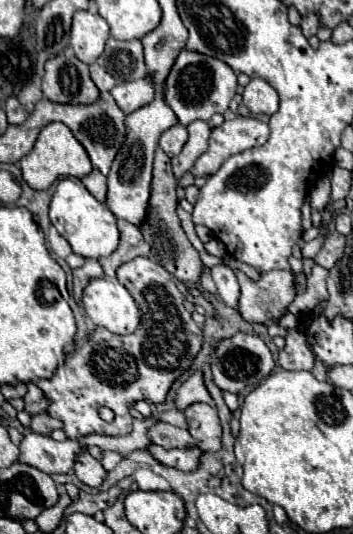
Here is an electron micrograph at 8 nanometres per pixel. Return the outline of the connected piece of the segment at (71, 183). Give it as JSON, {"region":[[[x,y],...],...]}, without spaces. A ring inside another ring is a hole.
{"region":[[[64,178],[58,182],[56,192],[50,202],[50,220],[60,232],[62,238],[68,240],[72,250],[84,258],[104,258],[110,256],[120,242],[120,232],[116,226],[116,216],[110,212],[110,208],[102,202],[98,202],[82,182]]]}

